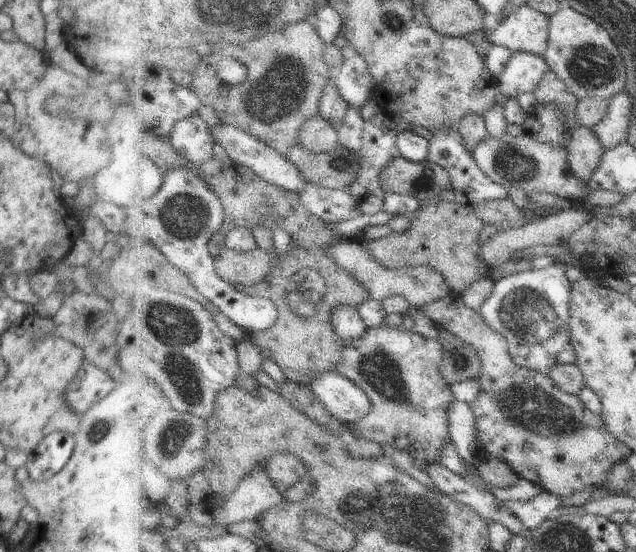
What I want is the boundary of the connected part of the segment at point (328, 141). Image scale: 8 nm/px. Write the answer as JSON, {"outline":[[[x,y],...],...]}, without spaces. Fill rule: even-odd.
{"outline":[[[317,112],[302,128],[302,144],[313,153],[336,150],[340,147],[340,130]]]}

